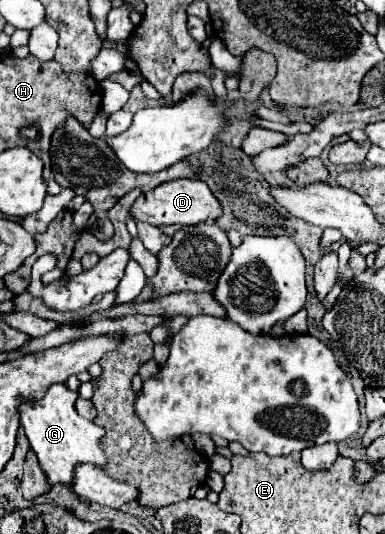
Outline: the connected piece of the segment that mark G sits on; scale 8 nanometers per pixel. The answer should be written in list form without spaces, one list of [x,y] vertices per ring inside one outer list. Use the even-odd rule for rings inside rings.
[[[53,383],[41,399],[19,403],[21,425],[25,429],[31,449],[35,451],[39,465],[43,467],[47,481],[51,485],[55,485],[55,483],[71,485],[73,467],[77,463],[93,463],[97,467],[107,463],[105,455],[99,447],[99,439],[103,437],[105,429],[77,413],[77,409],[75,409],[77,397],[79,397],[79,393],[71,391],[65,383]]]

